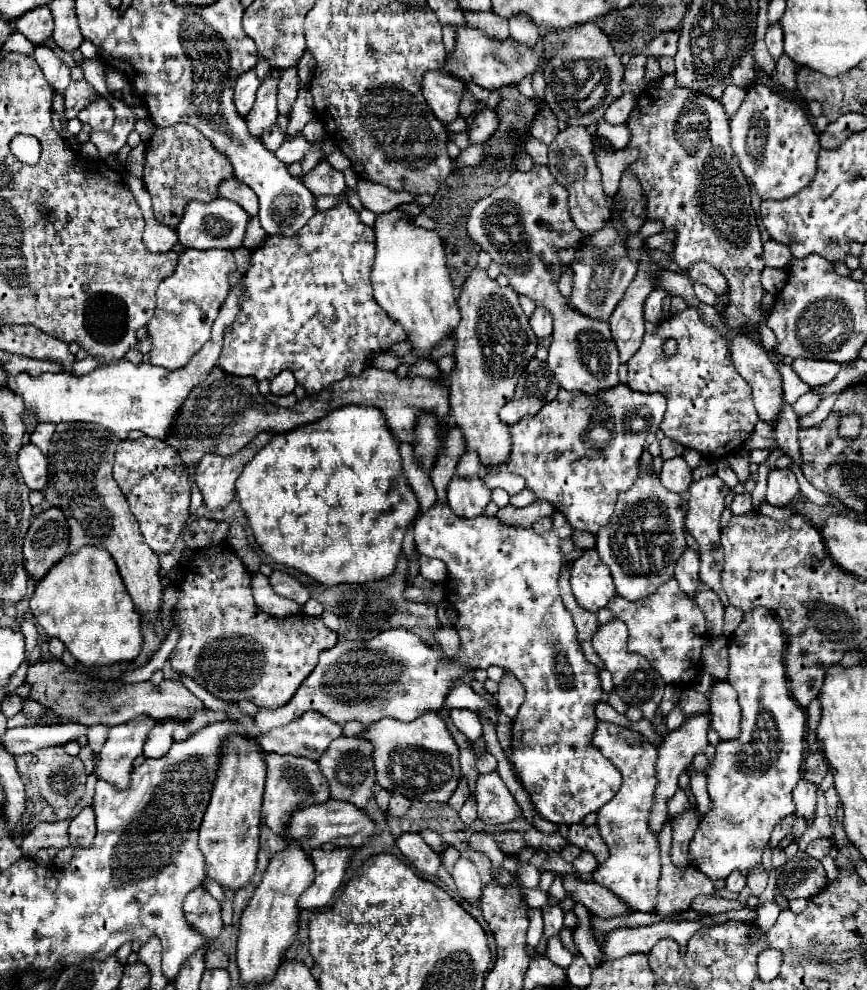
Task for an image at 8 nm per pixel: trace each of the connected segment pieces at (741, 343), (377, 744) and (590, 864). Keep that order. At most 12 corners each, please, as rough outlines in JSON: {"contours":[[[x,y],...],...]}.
{"contours":[[[728,331],[736,371],[750,383],[762,421],[782,409],[782,377],[768,353]],[[438,713],[360,733],[378,787],[448,803],[460,749]],[[582,851],[572,865],[578,875],[590,875],[598,867],[592,853]]]}

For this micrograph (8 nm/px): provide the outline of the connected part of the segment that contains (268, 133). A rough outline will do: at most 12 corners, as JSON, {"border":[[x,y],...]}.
{"border":[[272,125],[260,135],[268,151],[276,151],[284,141],[278,125]]}

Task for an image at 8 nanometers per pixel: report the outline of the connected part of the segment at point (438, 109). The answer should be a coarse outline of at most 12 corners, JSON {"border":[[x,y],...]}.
{"border":[[444,71],[424,77],[422,93],[440,123],[458,117],[462,81]]}

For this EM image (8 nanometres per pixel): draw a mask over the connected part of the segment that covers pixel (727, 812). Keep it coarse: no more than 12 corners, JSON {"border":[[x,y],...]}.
{"border":[[744,613],[728,681],[736,739],[706,769],[688,861],[712,881],[760,865],[792,815],[806,711],[784,633]]}

